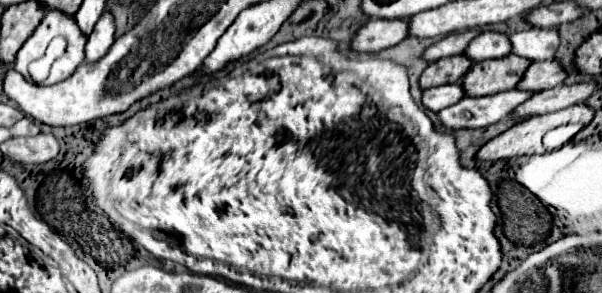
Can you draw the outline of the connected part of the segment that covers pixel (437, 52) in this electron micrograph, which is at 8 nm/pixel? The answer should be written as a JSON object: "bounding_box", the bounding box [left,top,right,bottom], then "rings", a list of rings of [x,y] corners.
{"bounding_box":[424,30,482,62],"rings":[[[466,30],[466,32],[460,32],[460,34],[450,34],[446,36],[444,40],[436,42],[434,46],[430,46],[426,52],[424,52],[424,60],[428,62],[434,62],[434,60],[440,60],[440,58],[446,58],[446,56],[456,56],[456,54],[464,54],[470,40],[474,40],[476,36],[480,36],[482,30]]]}

